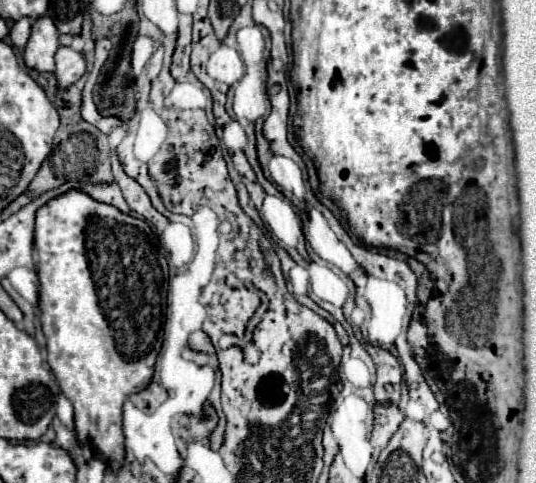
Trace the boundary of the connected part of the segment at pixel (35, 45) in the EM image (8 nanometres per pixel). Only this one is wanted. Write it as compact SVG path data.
M39 17L33 21L31 39L23 51L25 65L29 69L37 69L39 73L55 71L55 51L59 47L59 31L53 25L51 17Z

